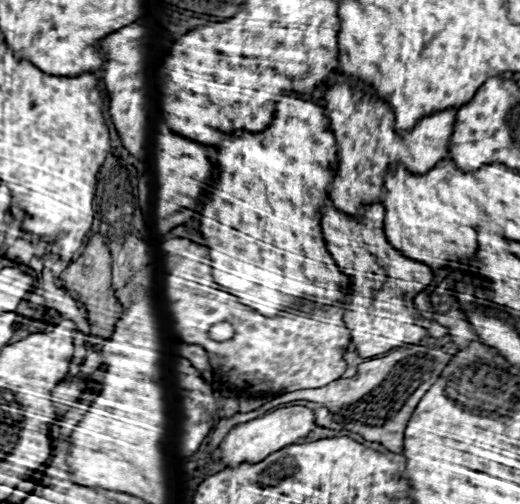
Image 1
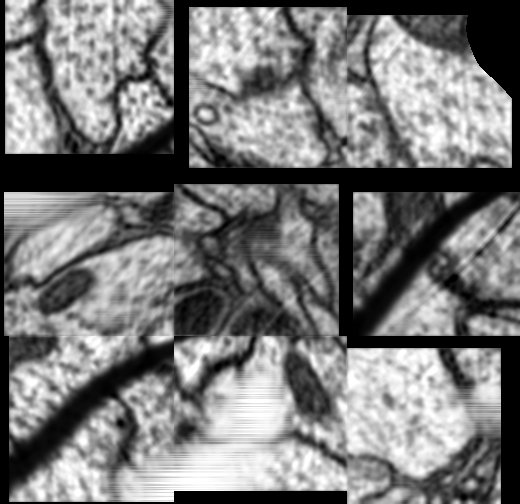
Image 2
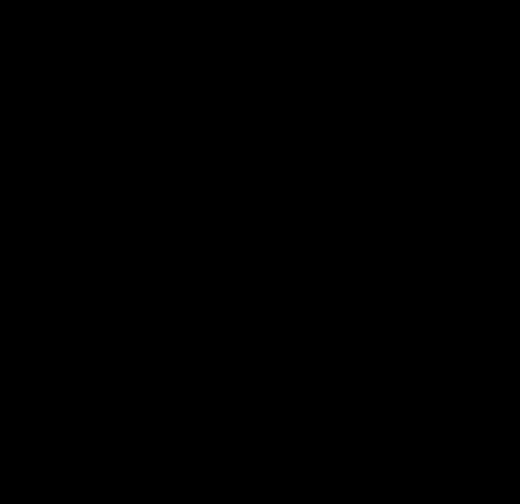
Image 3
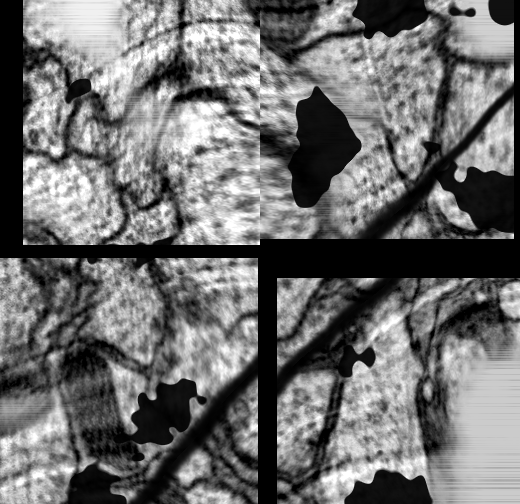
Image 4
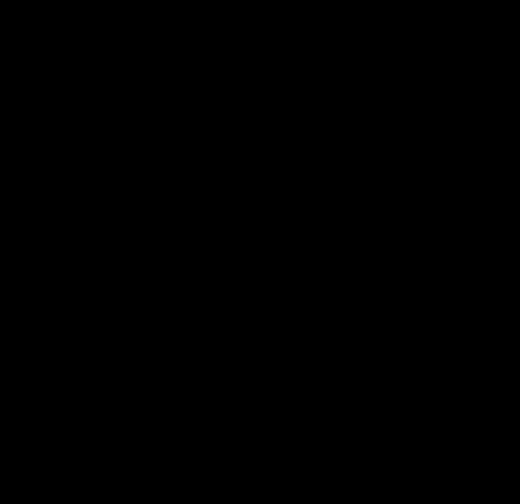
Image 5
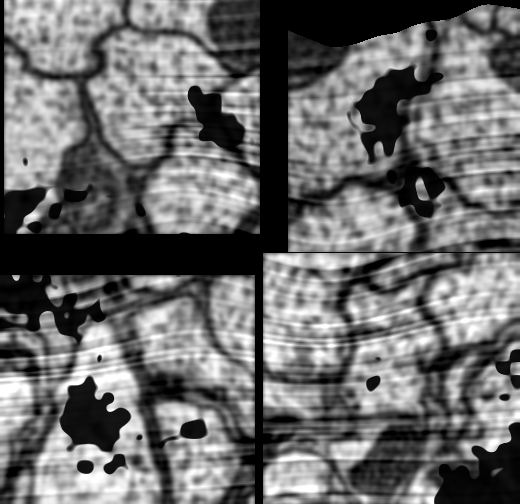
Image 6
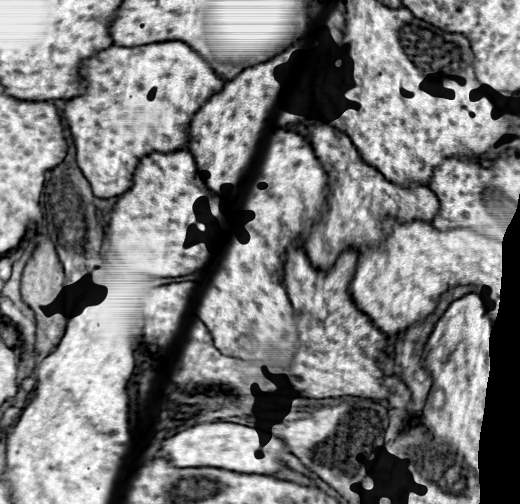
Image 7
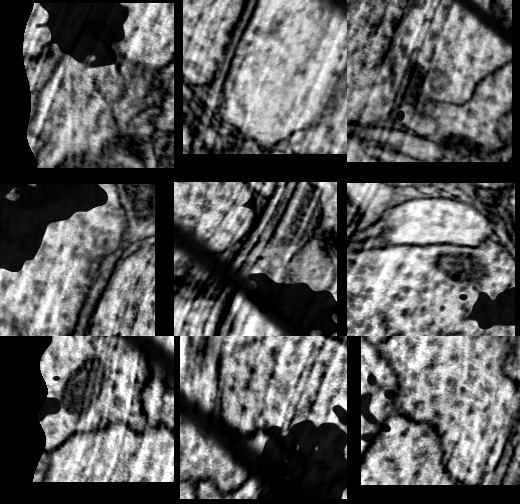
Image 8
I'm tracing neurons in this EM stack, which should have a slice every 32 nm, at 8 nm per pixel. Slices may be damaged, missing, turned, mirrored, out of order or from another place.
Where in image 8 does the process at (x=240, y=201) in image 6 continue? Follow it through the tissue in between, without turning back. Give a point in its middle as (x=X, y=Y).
(x=200, y=202)

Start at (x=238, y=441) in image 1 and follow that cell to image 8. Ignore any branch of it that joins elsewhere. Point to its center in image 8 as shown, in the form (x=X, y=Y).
(x=417, y=222)

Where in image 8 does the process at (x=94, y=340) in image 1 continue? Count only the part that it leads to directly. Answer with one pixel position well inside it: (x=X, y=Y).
(x=311, y=274)

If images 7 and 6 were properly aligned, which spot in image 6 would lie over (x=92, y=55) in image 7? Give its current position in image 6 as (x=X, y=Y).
(x=111, y=31)

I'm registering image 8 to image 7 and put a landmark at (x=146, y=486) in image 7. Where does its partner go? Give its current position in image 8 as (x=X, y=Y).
(x=497, y=268)

